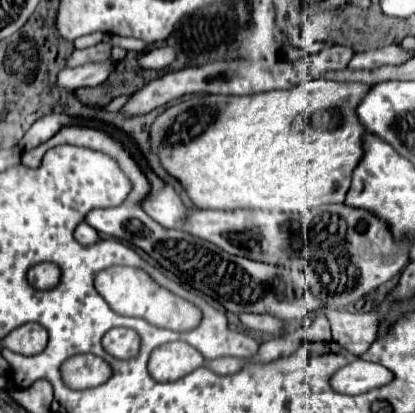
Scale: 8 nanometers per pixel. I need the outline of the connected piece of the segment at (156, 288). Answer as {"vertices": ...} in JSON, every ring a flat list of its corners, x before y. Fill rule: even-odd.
{"vertices":[[128,267,126,273,118,273,118,271,120,269,100,271,98,273,98,279,96,279,98,293,100,295,106,295,108,303,114,303,114,297,112,295,116,295,116,299,122,299,122,295,130,295,126,299,132,299,132,295,138,295,138,317,146,319,148,323,154,323,154,325,166,327,166,329,174,329,174,331,194,329,200,323,202,313,200,313,200,309,196,305,192,305,192,303,184,301,182,297,176,297,174,293,166,291,150,275,146,275,144,271,138,271,138,269,132,269,132,267]]}

